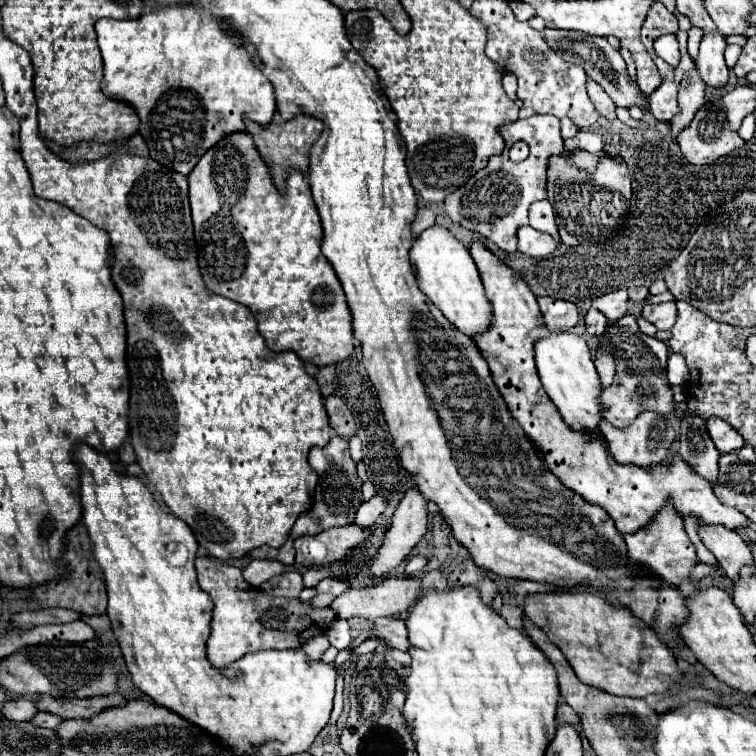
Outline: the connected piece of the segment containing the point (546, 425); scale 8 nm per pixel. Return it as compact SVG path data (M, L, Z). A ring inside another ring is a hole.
M472 243L470 253L480 271L486 297L492 305L492 323L486 331L474 335L474 343L486 359L496 387L508 403L510 415L534 441L544 465L568 489L578 493L586 503L608 511L622 535L648 527L666 503L674 507L682 521L686 521L686 517L696 517L702 525L724 525L734 531L748 527L748 517L720 503L712 493L712 485L704 481L702 475L692 471L682 455L668 453L656 467L650 469L622 465L608 455L608 447L598 433L584 435L584 431L570 429L560 417L558 407L546 395L534 365L534 341L546 331L536 297L528 285L516 273L512 273L512 269L500 263L482 243Z

